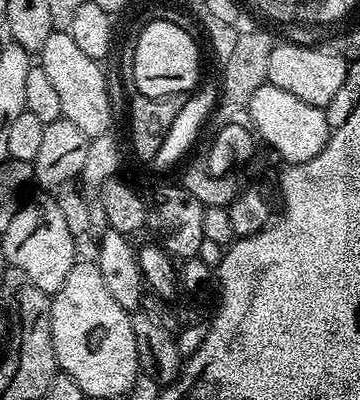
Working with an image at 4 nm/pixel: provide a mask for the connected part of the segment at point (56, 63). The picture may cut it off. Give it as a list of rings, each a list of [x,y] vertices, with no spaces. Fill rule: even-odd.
[[[52,30],[49,38],[45,38],[45,46],[41,53],[41,66],[47,77],[53,81],[57,95],[61,101],[63,119],[73,122],[81,134],[89,138],[105,136],[111,129],[111,92],[107,89],[107,76],[103,73],[104,65],[100,61],[89,58],[73,42],[70,31]]]

